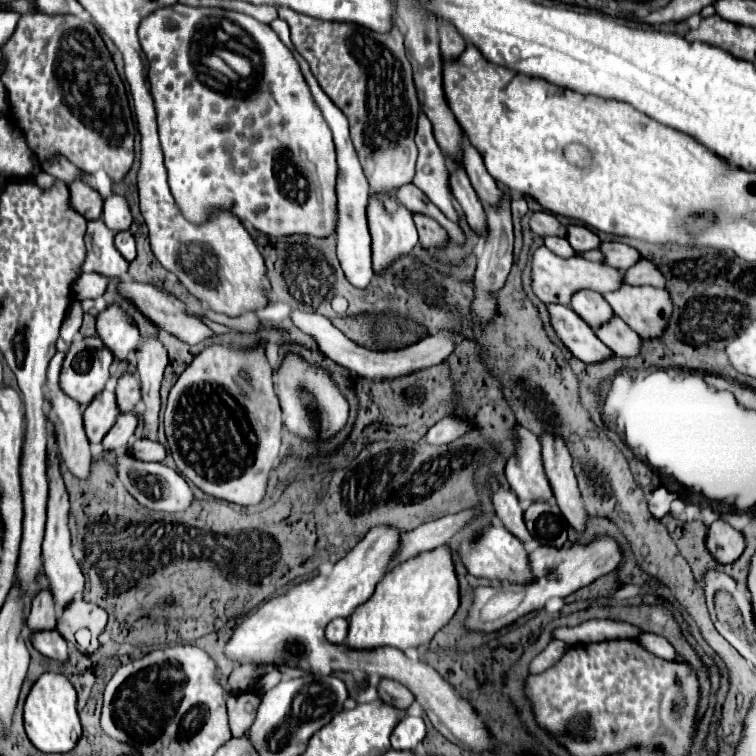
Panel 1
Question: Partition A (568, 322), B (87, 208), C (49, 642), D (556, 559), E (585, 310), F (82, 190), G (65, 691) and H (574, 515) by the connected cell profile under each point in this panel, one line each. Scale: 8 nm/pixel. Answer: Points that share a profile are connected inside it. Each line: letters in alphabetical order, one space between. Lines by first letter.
A
B F
C
D
E
G
H

